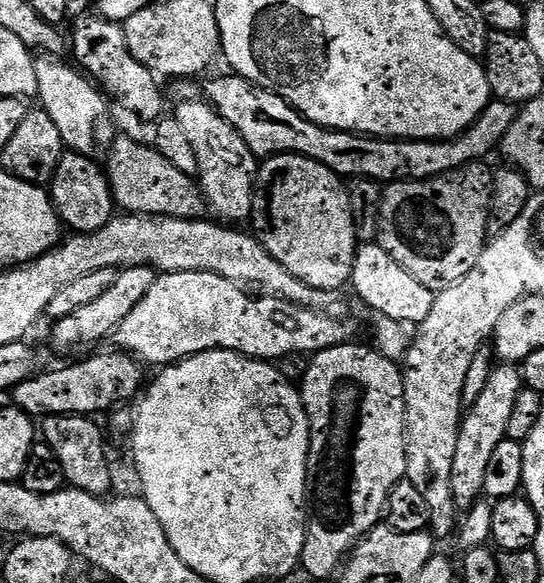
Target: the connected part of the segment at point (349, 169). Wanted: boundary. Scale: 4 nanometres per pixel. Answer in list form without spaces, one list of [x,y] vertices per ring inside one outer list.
[[[226,74],[207,84],[205,99],[212,104],[241,134],[245,146],[257,158],[290,154],[304,156],[321,162],[333,170],[340,178],[358,178],[394,182],[396,180],[432,180],[446,172],[463,168],[466,164],[482,161],[491,151],[502,145],[509,126],[513,126],[517,115],[514,104],[492,99],[481,115],[475,119],[473,127],[453,140],[393,140],[378,136],[365,136],[358,132],[337,132],[333,128],[322,128],[312,120],[306,120],[288,100],[283,100],[275,92],[249,82],[243,76]]]

